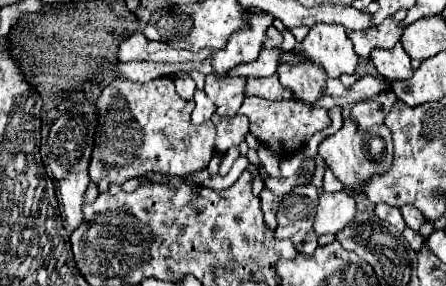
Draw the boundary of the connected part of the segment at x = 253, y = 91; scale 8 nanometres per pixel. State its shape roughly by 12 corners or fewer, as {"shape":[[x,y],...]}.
{"shape":[[279,76],[247,78],[247,96],[289,100]]}

